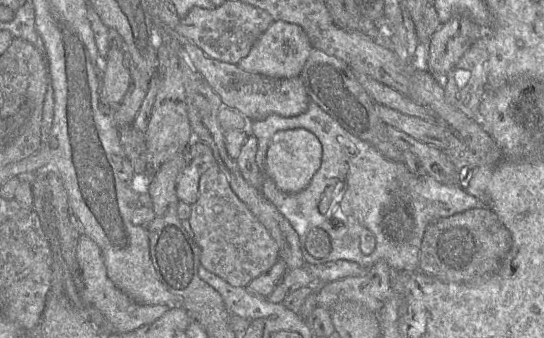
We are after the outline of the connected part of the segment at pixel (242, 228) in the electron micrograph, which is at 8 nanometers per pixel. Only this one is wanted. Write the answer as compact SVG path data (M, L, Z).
M218 163L202 174L198 200L191 206L189 224L200 251L200 263L231 286L245 288L278 261L278 245L244 202L231 189Z

